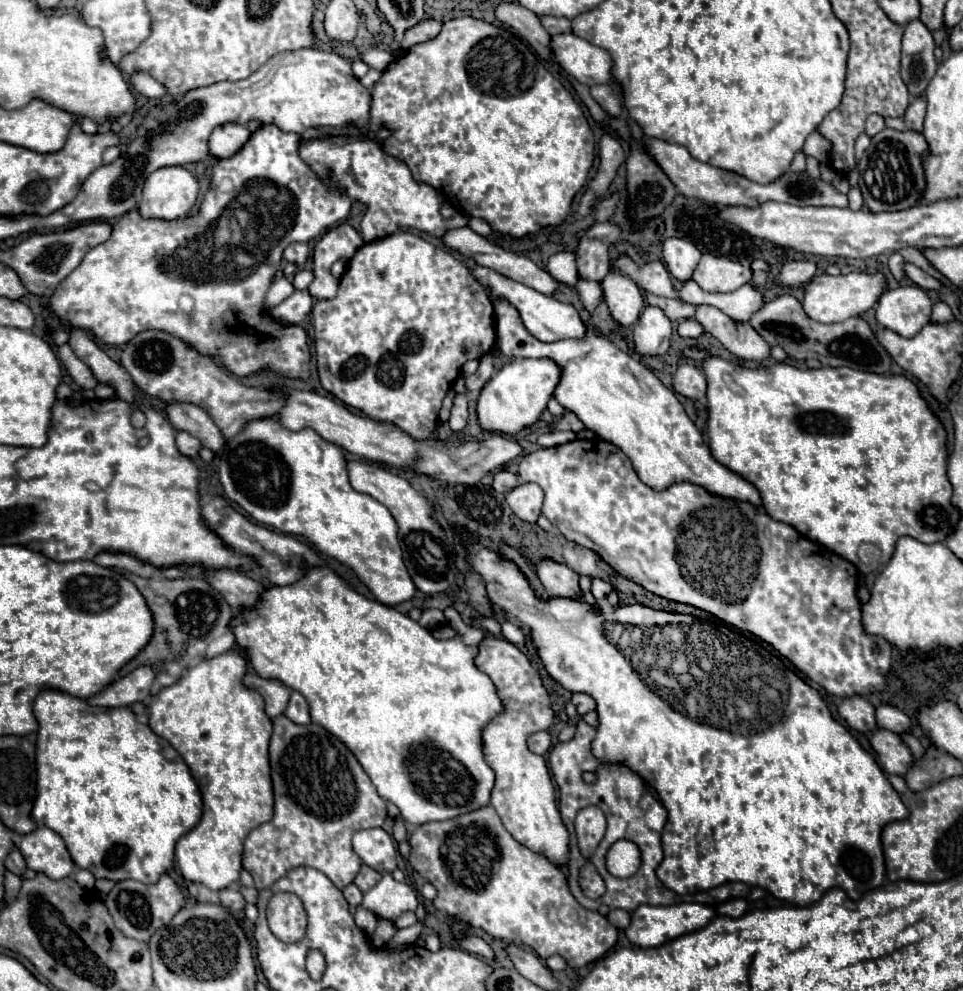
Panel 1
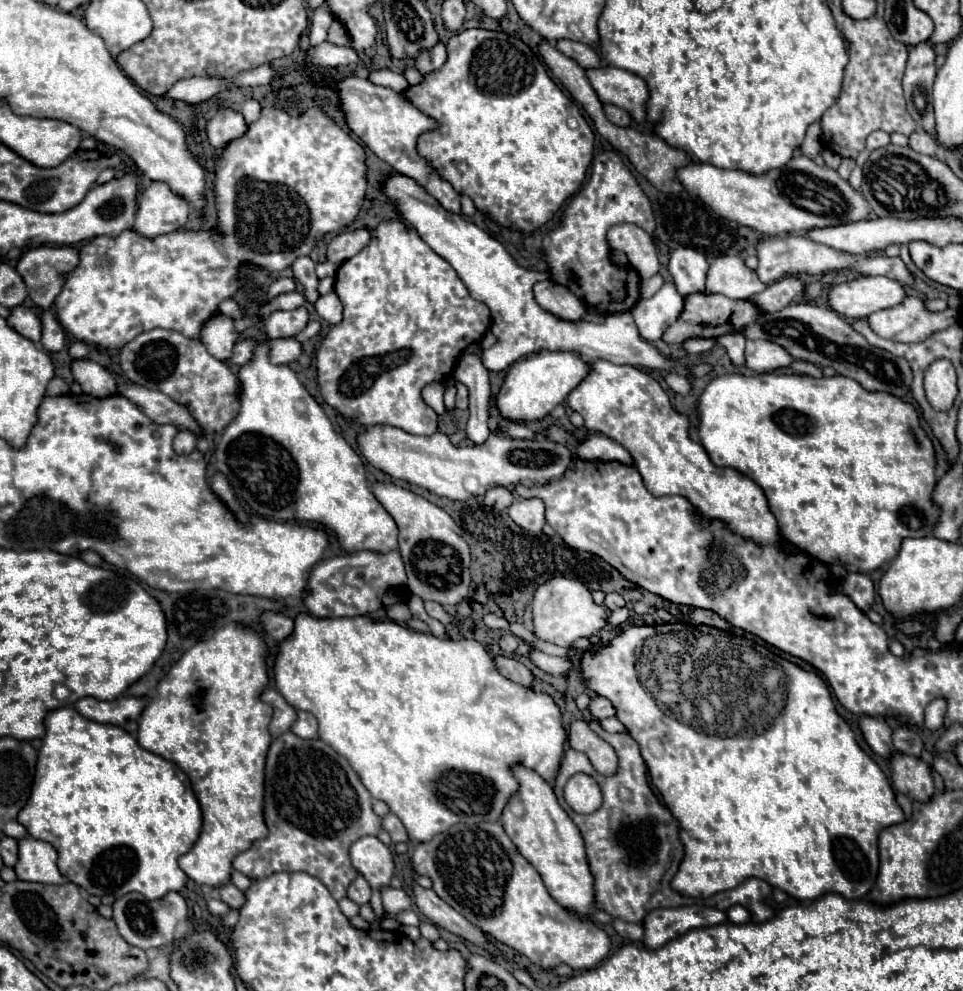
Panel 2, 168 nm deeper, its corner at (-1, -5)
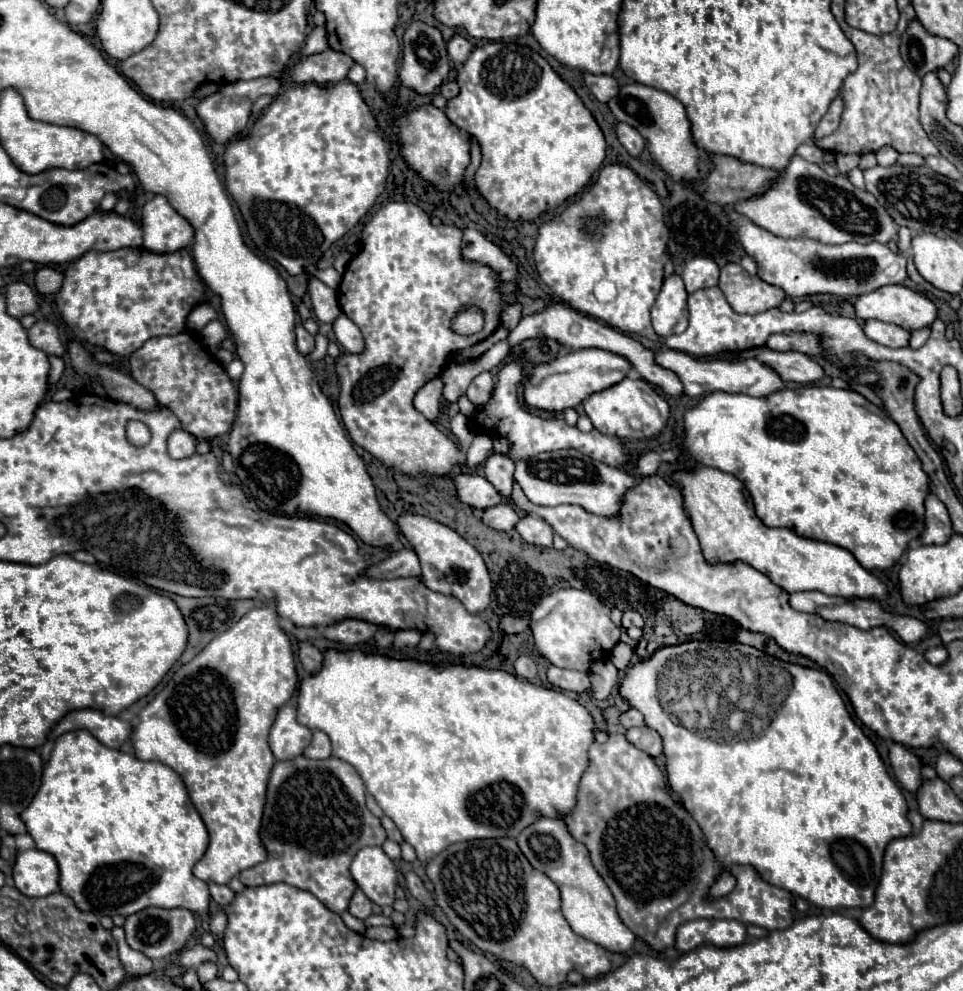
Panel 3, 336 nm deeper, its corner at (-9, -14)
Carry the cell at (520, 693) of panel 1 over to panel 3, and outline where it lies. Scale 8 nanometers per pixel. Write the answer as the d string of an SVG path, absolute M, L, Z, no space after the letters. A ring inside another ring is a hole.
M540 819L532 823L532 827L526 827L516 841L520 851L532 863L532 867L544 871L558 885L562 893L562 913L576 935L602 945L610 953L626 953L632 949L636 935L620 921L614 897L608 885L600 879L598 871L592 867L588 849L580 841L572 839L572 835L568 835L562 819ZM530 839L554 839L554 841L530 841Z

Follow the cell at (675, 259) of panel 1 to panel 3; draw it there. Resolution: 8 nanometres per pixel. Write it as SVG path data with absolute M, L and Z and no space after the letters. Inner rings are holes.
M694 257L692 261L686 263L682 271L682 279L688 293L718 285L718 275L720 275L718 265L708 257Z

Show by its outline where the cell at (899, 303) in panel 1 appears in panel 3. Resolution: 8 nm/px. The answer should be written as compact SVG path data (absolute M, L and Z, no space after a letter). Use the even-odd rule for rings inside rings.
M864 321L864 333L868 339L886 345L886 347L908 347L908 331L902 327L896 327L892 323L882 321Z

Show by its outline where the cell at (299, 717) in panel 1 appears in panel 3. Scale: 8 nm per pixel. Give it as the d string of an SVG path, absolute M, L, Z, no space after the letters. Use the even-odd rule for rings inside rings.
M314 731L312 743L308 745L308 751L304 751L304 757L308 759L328 759L332 755L330 751L330 739L322 731Z

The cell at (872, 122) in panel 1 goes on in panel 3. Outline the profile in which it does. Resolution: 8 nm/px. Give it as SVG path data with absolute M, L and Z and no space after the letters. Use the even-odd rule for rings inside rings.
M882 147L878 153L876 153L876 159L878 159L878 165L882 167L890 167L896 163L898 159L898 151L892 149L892 147Z

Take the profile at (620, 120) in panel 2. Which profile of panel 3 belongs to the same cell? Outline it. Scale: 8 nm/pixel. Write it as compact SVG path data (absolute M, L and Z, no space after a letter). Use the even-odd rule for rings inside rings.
M618 123L616 127L616 135L618 135L618 141L622 143L622 147L632 155L632 157L638 157L646 145L644 137L630 125L626 123Z

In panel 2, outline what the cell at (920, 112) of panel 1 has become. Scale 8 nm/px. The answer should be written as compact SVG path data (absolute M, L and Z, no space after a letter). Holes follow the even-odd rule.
M916 130L908 138L910 138L912 150L916 150L920 154L928 154L928 156L938 156L938 144L936 144L932 134L928 134L924 130Z

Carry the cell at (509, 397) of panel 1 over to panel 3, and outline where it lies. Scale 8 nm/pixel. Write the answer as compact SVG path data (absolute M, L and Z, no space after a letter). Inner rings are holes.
M578 349L568 355L556 357L550 363L534 367L530 373L530 379L524 387L524 401L530 407L558 413L568 407L580 405L592 393L604 391L604 389L620 383L628 375L630 369L632 369L632 363L618 353L604 351L604 349Z

